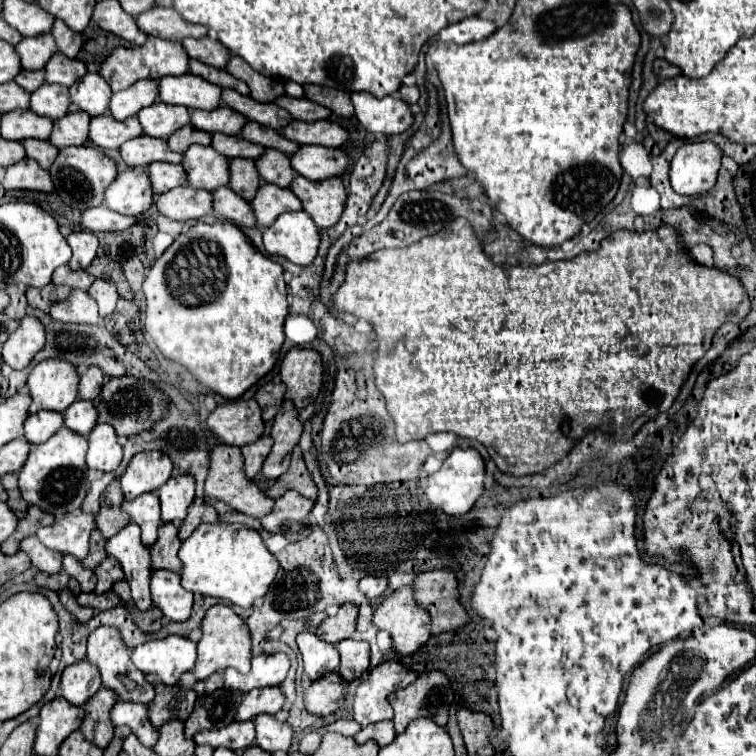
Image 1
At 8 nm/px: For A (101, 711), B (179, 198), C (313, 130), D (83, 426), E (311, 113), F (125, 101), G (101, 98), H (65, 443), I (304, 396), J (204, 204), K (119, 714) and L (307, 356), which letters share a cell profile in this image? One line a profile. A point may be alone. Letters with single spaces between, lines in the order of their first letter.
A
B J
C
D
E
F
G
H
I L
K

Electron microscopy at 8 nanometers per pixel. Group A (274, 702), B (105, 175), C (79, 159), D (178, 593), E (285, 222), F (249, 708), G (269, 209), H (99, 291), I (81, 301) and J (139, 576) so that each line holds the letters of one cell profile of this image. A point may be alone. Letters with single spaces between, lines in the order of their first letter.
A F
B C
D
E
G
H
I
J

